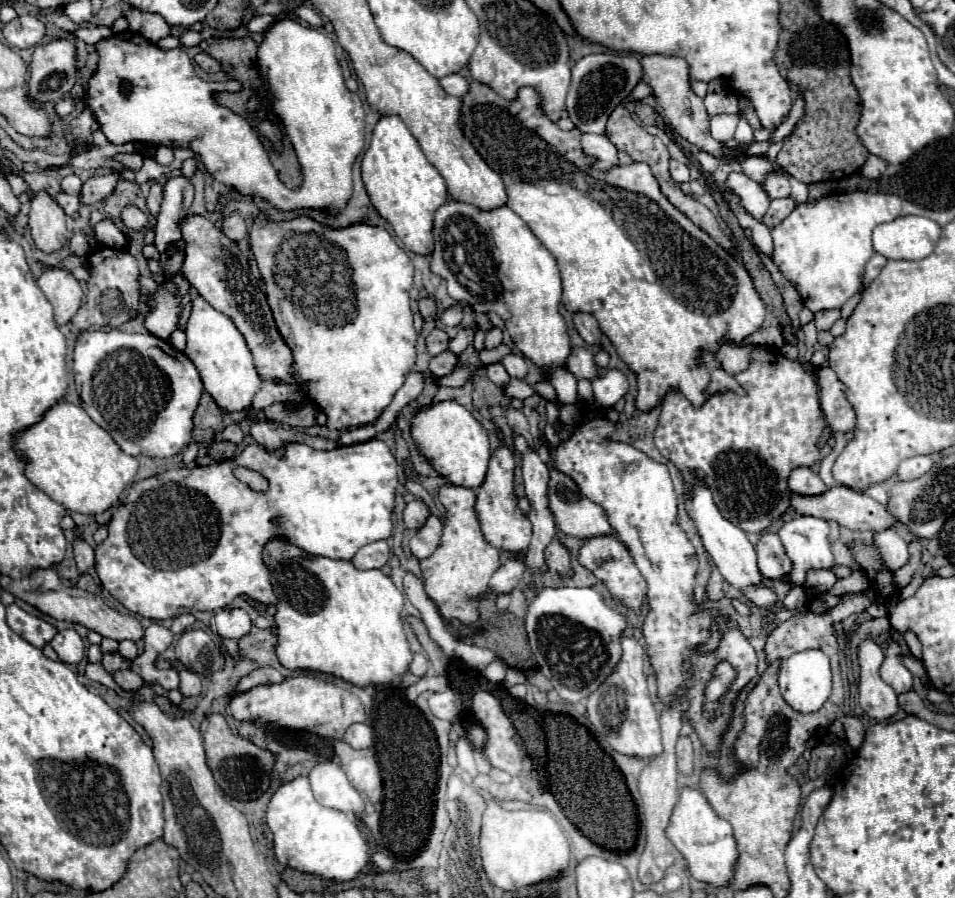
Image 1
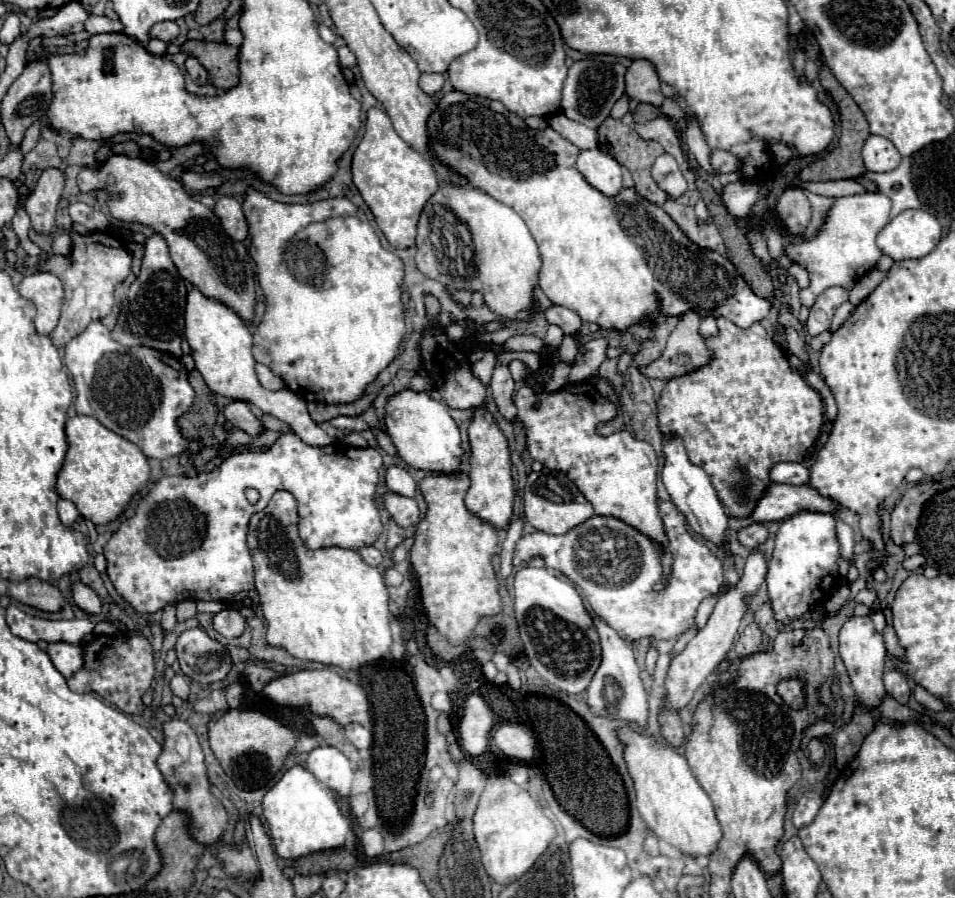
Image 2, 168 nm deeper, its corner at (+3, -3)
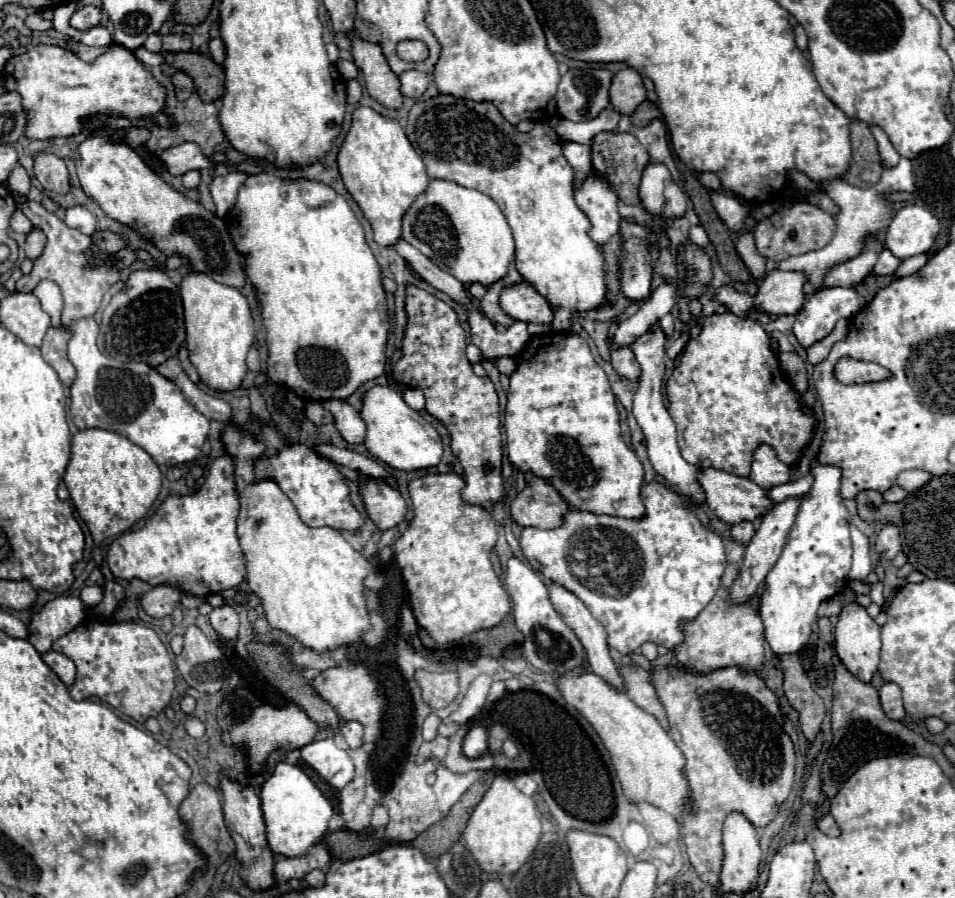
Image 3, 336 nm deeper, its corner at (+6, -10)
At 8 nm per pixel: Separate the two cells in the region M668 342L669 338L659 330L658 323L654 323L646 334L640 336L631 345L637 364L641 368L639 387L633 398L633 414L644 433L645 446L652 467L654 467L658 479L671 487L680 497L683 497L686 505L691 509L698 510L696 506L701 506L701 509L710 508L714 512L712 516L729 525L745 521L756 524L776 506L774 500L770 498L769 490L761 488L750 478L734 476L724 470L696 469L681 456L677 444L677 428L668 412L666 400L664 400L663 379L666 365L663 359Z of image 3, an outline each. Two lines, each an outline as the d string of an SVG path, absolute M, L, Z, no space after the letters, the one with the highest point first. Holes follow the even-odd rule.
M654 323L646 334L640 336L631 345L637 364L641 368L639 387L633 398L633 414L644 433L648 457L658 479L683 497L688 507L698 510L696 506L701 506L702 509L705 505L705 493L698 479L698 469L688 464L681 456L677 444L677 428L668 412L666 400L664 400L663 379L666 365L663 359L668 342L669 338L659 330L658 323Z
M708 468L698 469L698 479L705 493L704 508L710 508L714 512L712 516L729 525L740 524L740 522L745 521L756 524L776 506L774 500L770 498L769 490L761 488L750 478L734 476L734 474L724 472L724 470Z

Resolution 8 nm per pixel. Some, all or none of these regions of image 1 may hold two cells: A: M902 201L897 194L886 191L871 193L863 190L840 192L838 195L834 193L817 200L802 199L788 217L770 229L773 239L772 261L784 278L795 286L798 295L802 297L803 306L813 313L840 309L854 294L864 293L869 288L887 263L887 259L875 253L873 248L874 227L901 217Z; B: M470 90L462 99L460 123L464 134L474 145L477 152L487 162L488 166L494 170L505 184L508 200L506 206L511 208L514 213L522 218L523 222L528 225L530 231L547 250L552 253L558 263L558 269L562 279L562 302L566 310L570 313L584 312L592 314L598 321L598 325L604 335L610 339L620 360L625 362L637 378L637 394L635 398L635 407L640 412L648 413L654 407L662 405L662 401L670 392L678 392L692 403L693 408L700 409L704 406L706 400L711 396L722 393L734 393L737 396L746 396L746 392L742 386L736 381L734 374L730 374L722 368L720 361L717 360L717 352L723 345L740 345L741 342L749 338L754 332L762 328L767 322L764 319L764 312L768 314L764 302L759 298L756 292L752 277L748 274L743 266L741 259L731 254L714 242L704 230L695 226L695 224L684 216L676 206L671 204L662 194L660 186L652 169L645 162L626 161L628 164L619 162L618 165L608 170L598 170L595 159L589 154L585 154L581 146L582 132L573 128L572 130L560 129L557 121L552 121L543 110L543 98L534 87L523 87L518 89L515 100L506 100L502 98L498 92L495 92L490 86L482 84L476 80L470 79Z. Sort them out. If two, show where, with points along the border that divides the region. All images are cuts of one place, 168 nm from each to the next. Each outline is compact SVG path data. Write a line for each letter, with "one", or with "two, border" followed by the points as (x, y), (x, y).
A: two, border (875, 253), (862, 267), (858, 281), (859, 292)
B: one

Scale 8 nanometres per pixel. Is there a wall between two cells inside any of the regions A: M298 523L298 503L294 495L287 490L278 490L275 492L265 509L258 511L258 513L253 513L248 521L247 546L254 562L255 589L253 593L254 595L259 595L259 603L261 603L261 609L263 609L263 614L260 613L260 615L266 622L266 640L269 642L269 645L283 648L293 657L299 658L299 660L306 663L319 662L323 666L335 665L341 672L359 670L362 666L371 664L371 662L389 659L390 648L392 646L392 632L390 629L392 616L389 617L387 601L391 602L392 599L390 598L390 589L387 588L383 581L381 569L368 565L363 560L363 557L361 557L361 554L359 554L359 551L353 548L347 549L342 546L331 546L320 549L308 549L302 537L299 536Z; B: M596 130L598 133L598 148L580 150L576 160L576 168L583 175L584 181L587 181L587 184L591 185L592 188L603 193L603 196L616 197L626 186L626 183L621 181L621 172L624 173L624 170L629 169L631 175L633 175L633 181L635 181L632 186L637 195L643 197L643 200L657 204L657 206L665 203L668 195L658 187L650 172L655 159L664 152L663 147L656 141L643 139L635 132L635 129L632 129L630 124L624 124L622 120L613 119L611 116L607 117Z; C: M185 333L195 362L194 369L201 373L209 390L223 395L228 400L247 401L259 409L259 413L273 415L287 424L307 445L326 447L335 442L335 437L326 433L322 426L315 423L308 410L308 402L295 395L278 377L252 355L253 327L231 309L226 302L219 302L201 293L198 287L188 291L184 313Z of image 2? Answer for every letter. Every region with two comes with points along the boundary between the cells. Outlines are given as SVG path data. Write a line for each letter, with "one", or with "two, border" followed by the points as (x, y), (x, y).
A: one
B: two, border (598, 149), (612, 156), (624, 169)
C: two, border (256, 362), (254, 371), (258, 382), (264, 388), (277, 389), (286, 386)

